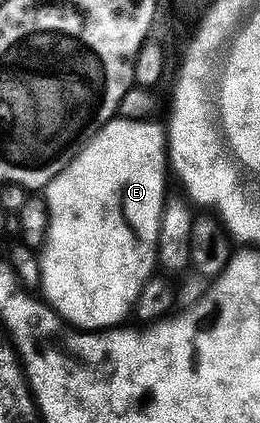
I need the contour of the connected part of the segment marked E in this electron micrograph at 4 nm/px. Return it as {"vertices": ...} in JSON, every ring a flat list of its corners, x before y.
{"vertices":[[112,121,109,125,105,125,97,133,97,137,93,137,93,141,89,141,89,145,85,145,85,149,73,161,73,165,69,165,69,169,65,169,65,173,58,175,45,189,45,202,51,220,49,221,49,237,41,248,40,255,43,256,39,259,39,283,43,286,41,295,47,306,53,308,64,323,80,332,109,331,126,324,132,318,137,305,137,297,141,297,141,289,145,289,145,285,156,274,159,262,159,230,163,220,163,206,167,204,169,198,163,174,168,174,169,160,168,132,162,122,161,124,155,122,124,122,121,125,123,127,118,127,119,123]]}

